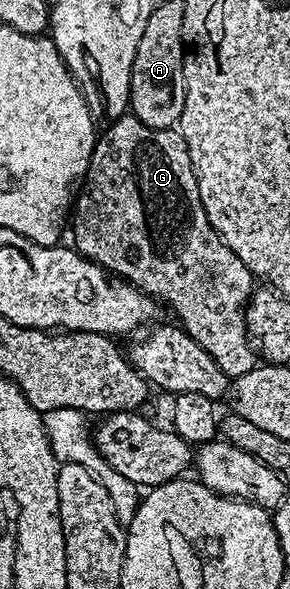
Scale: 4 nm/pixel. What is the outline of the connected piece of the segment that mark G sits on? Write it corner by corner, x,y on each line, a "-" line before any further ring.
131,114
117,116
111,123
105,132
103,129
99,133
88,173
74,201
70,236
72,232
76,251
142,289
161,305
168,304
169,310
177,316
179,327
210,354
222,374
230,378
246,374
246,370
255,368
258,363
258,352
248,335
244,317
254,291
254,277
206,218
183,134
175,127
151,128

